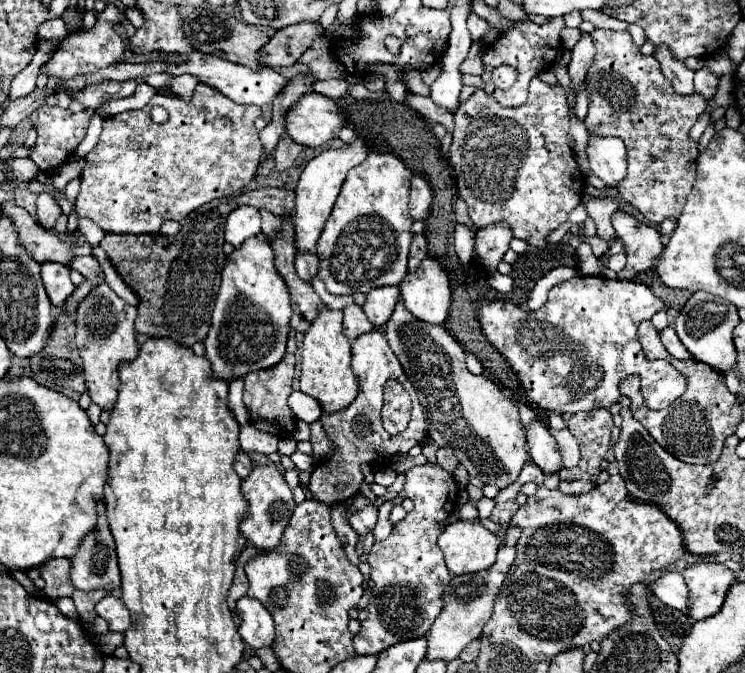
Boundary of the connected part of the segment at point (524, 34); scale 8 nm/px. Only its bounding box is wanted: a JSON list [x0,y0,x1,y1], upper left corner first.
[483,17,565,107]

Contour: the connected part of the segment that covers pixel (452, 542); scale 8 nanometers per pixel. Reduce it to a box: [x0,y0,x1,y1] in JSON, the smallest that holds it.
[439,521,501,575]

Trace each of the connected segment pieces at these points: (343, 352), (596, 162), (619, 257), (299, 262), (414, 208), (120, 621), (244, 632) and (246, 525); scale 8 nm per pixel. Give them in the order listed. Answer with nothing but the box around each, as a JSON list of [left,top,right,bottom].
[[299,309,357,413],[587,133,627,187],[599,253,627,273],[295,251,319,281],[409,177,433,221],[95,595,131,631],[237,597,275,647],[239,465,297,551]]

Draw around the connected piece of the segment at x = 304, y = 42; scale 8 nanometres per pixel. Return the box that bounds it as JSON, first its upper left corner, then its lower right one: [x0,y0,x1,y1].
[263,23,321,67]

